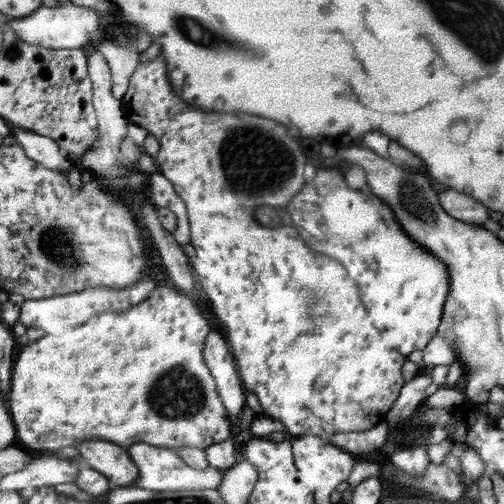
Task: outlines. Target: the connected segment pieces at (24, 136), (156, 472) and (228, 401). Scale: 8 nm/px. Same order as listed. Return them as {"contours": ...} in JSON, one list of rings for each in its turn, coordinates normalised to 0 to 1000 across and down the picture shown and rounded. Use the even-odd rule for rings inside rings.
{"contours":[[[[22,250],[22,268],[34,278],[54,312],[87,333],[115,343],[131,343],[145,331],[131,313],[117,286],[99,272],[71,266],[62,258],[48,258],[38,250]]],[[[266,881],[250,889],[256,907],[270,923],[276,946],[266,964],[300,972],[317,974],[351,974],[351,972],[405,972],[429,970],[437,964],[446,937],[413,927],[401,933],[389,933],[373,925],[355,905],[349,893],[327,887],[300,885],[298,881]]],[[[417,659],[409,667],[403,706],[452,825],[480,821],[490,806],[484,790],[488,774],[482,770],[458,690],[452,690],[452,679],[440,663]]]]}

